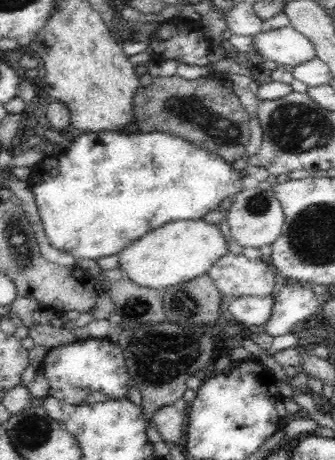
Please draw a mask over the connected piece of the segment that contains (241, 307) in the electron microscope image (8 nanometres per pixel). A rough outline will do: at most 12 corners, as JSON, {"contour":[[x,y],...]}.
{"contour":[[238,296],[228,318],[245,329],[267,324],[273,297]]}

